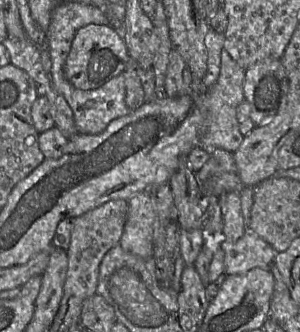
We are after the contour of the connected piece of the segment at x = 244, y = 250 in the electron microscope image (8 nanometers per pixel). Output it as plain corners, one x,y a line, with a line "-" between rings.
251,230
236,241
225,240
220,244
224,252
224,274
241,275
253,268
269,269
277,251

